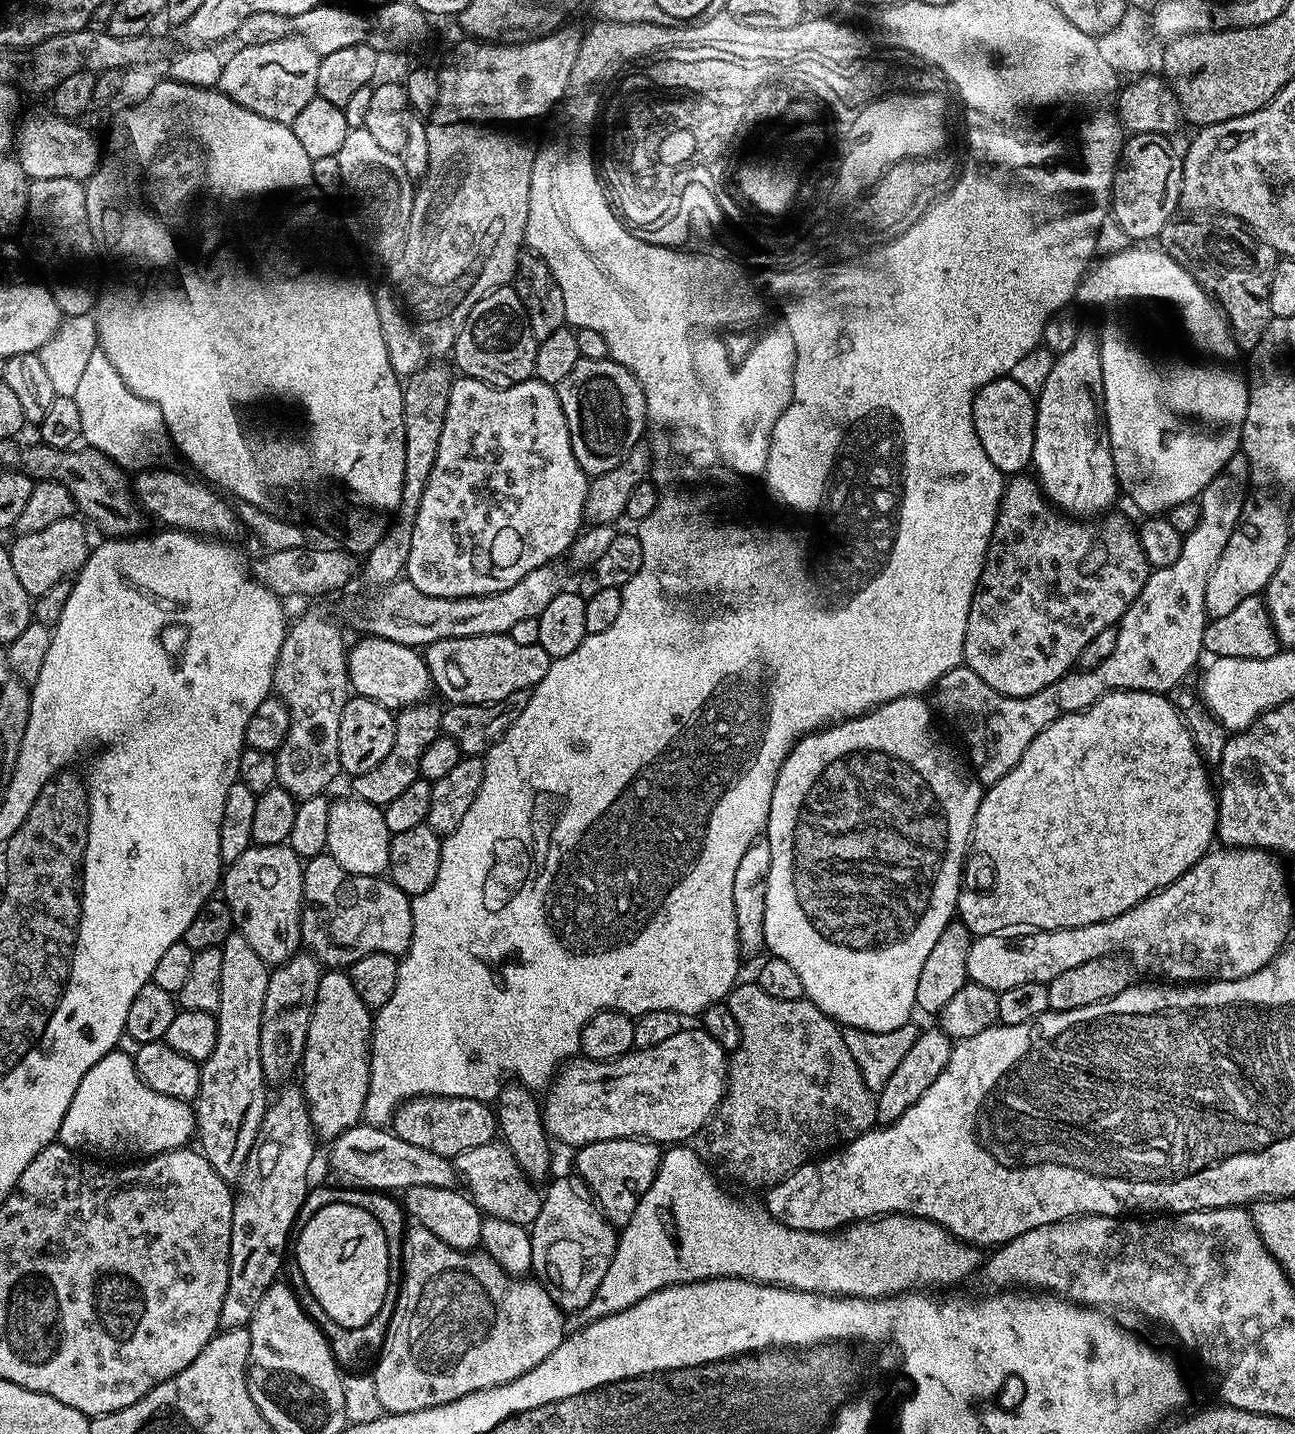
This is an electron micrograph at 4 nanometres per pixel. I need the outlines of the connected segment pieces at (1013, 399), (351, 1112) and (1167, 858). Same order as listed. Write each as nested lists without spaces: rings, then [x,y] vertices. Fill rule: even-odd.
[[[1009,375],[978,390],[972,403],[972,421],[982,450],[986,450],[990,462],[994,462],[1000,472],[1020,474],[1031,465],[1036,429],[1036,401],[1025,387],[1014,382]]]
[[[328,970],[318,982],[318,998],[312,1007],[310,1030],[306,1034],[304,1059],[302,1061],[302,1087],[308,1103],[308,1117],[312,1123],[313,1133],[321,1141],[331,1142],[338,1139],[346,1130],[361,1123],[364,1115],[364,1103],[370,1086],[370,1041],[372,1038],[373,1013],[358,998],[358,990],[354,990],[351,975],[344,970]]]
[[[1108,692],[1102,698],[1098,698],[1098,702],[1094,702],[1086,710],[1075,712],[1074,714],[1066,714],[1062,718],[1058,718],[1050,726],[1046,726],[1046,730],[1042,730],[1042,734],[1038,734],[1038,738],[1034,738],[1034,742],[1030,742],[1030,746],[1026,746],[1026,754],[1022,754],[1020,761],[998,783],[991,785],[984,793],[982,802],[978,806],[978,814],[972,823],[972,839],[964,861],[964,875],[962,877],[960,893],[956,899],[958,919],[968,927],[973,937],[978,937],[994,934],[995,932],[1004,934],[1009,930],[1058,930],[1059,928],[1073,928],[1074,926],[1090,926],[1094,922],[1106,922],[1110,918],[1118,918],[1118,914],[1138,906],[1148,896],[1155,896],[1156,893],[1161,892],[1164,888],[1170,887],[1175,880],[1182,878],[1182,874],[1186,874],[1186,870],[1193,868],[1213,847],[1214,841],[1217,839],[1218,796],[1214,791],[1213,777],[1211,780],[1208,777],[1208,772],[1210,772],[1209,765],[1205,764],[1204,759],[1198,754],[1198,750],[1194,746],[1194,738],[1184,724],[1183,718],[1180,717],[1180,711],[1173,706],[1171,699],[1167,695],[1159,692]]]

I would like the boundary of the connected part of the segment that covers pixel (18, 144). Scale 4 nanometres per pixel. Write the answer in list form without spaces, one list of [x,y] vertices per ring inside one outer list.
[[[51,107],[36,108],[28,117],[19,121],[14,132],[14,159],[22,166],[29,181],[42,178],[74,178],[81,182],[87,181],[99,168],[102,159],[102,144],[96,141],[97,134],[91,127],[77,122],[75,119],[60,116]]]

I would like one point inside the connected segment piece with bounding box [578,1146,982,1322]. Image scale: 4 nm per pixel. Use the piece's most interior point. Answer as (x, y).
(686, 1229)

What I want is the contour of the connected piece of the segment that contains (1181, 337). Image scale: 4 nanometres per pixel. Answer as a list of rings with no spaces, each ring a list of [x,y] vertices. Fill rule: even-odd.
[[[1159,246],[1128,247],[1132,248],[1112,252],[1105,260],[1097,259],[1080,279],[1075,299],[1081,300],[1088,308],[1096,307],[1104,311],[1104,325],[1098,328],[1100,357],[1102,358],[1102,386],[1104,387],[1102,407],[1104,423],[1108,425],[1108,441],[1112,447],[1119,491],[1123,495],[1125,492],[1132,499],[1133,506],[1141,508],[1144,514],[1166,514],[1182,502],[1196,500],[1204,491],[1204,487],[1216,477],[1218,470],[1222,470],[1222,466],[1230,462],[1234,453],[1241,451],[1240,435],[1246,418],[1248,386],[1245,373],[1242,374],[1236,369],[1238,349],[1232,340],[1232,331],[1228,328],[1228,321],[1224,319],[1224,314],[1220,311],[1216,301],[1211,296],[1207,296],[1202,286],[1198,286],[1198,282],[1194,282],[1194,278],[1190,278],[1190,274],[1186,274],[1186,270],[1182,270],[1182,266],[1178,266],[1178,262],[1174,262],[1174,258],[1170,258],[1170,254],[1166,254],[1163,248]]]

